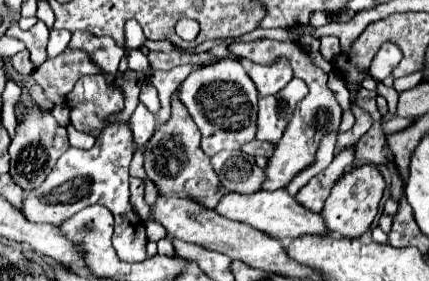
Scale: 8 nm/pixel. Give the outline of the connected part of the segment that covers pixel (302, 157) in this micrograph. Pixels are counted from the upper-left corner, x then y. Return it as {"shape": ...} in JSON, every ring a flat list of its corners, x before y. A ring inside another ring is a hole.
{"shape":[[255,39,255,41,249,41,249,43,233,43,229,47,229,51,239,55,239,57,245,57,249,61,255,61,255,63,271,63,275,57,287,57,291,61,295,77,303,79,307,83,307,87,309,87,309,95,303,101,299,101,299,105,297,105,297,109,293,113,293,119,291,119,289,127,285,129,283,137,279,139,279,143,275,147,275,153,269,159,269,165,267,165,267,185,263,185,263,189,269,189,269,191,283,189,291,181,291,177,295,173,299,173,299,169,307,167,307,163,313,161,315,149,319,147,323,135,339,131,343,109,337,103,335,93,327,85,327,81,329,81,327,73,323,73,319,67,311,65,307,55,301,53,299,45,281,43,281,41,273,41,273,39]]}

